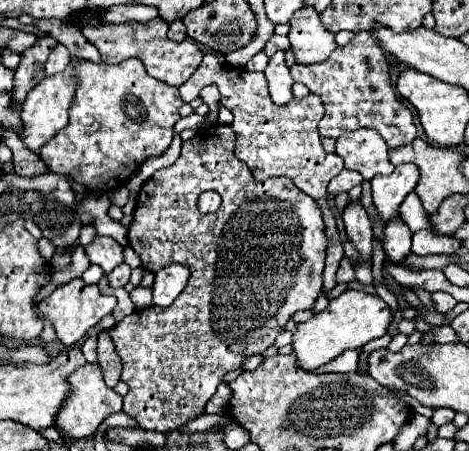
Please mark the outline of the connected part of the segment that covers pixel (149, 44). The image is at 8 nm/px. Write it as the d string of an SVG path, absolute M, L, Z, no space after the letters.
M153 18L147 24L139 24L139 22L105 24L103 22L96 28L88 25L83 30L83 34L101 52L101 58L105 64L119 64L129 58L139 58L139 60L143 60L147 72L153 78L163 80L171 86L181 86L193 74L193 70L201 64L201 58L203 58L201 48L193 40L183 40L183 42L169 40L167 22L161 18Z

